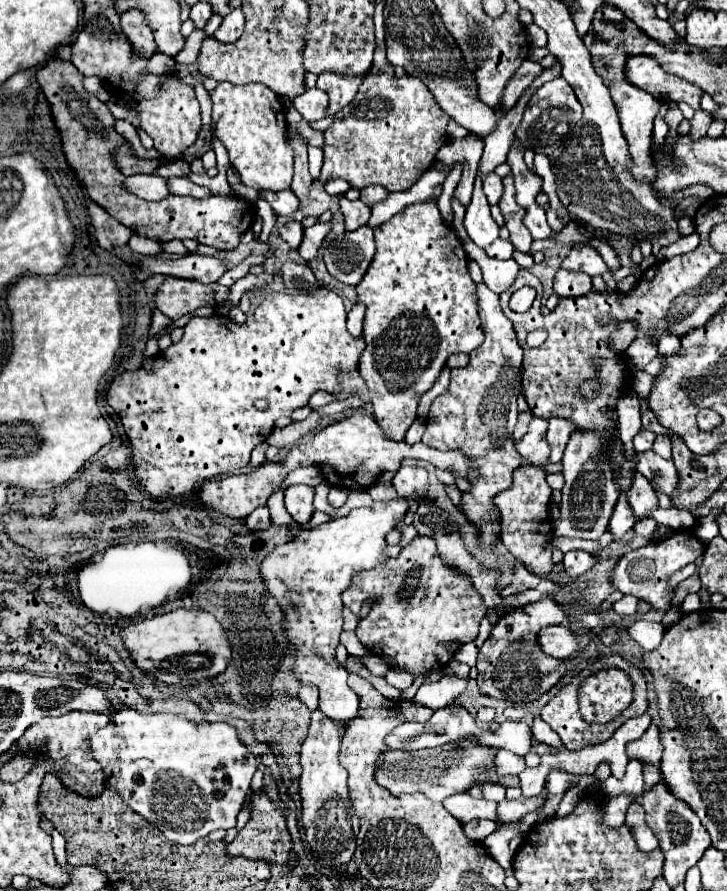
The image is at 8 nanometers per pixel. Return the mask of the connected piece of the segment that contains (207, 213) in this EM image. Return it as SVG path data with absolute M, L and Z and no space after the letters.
M51 59L37 71L37 81L47 101L51 103L53 119L63 141L63 153L75 171L75 177L83 181L87 195L133 233L155 239L159 243L167 243L171 239L195 239L217 249L237 247L241 233L245 233L253 221L251 213L255 215L255 205L249 201L223 195L211 195L209 199L167 197L163 201L143 201L127 191L125 175L117 167L113 155L119 145L131 145L115 131L117 119L111 115L109 107L95 95L87 93L81 79L83 75L69 61L61 59Z

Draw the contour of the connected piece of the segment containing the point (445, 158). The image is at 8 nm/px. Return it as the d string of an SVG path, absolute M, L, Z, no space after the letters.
M469 135L463 139L451 139L449 145L445 145L441 153L437 153L437 159L441 159L443 165L453 165L457 161L465 165L461 183L457 185L457 191L455 191L455 195L459 197L463 205L469 205L469 197L473 193L473 181L475 181L481 155L483 155L483 141L477 141Z

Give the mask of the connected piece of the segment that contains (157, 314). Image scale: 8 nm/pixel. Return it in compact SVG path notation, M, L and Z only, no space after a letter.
M154 308L152 313L151 329L149 330L149 338L158 334L170 322L170 318L163 315L163 313L161 313L157 308Z

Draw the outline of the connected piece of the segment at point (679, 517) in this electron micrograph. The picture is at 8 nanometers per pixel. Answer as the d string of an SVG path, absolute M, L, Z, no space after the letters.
M657 509L657 511L649 513L649 517L653 517L657 523L661 523L673 531L685 531L685 529L695 527L695 517L681 509Z

